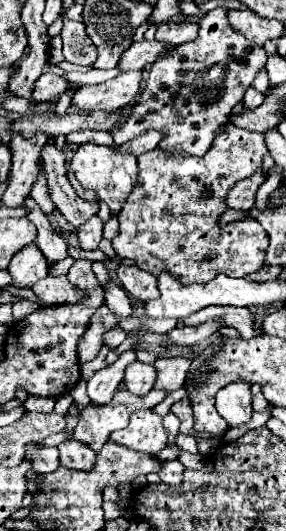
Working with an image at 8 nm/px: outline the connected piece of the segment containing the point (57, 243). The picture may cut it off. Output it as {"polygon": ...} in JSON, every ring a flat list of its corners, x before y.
{"polygon":[[28,196,22,206,30,208,28,214,26,214,26,218,32,220,32,224,38,228,38,236,36,236,38,248,40,248,42,252,46,252,46,254,50,252,50,258,46,258,46,260,48,260,48,266,64,260,64,258,68,256,68,244,66,244,66,240,50,226,50,220,48,220,46,214,40,210,40,206,34,202,34,198]]}

